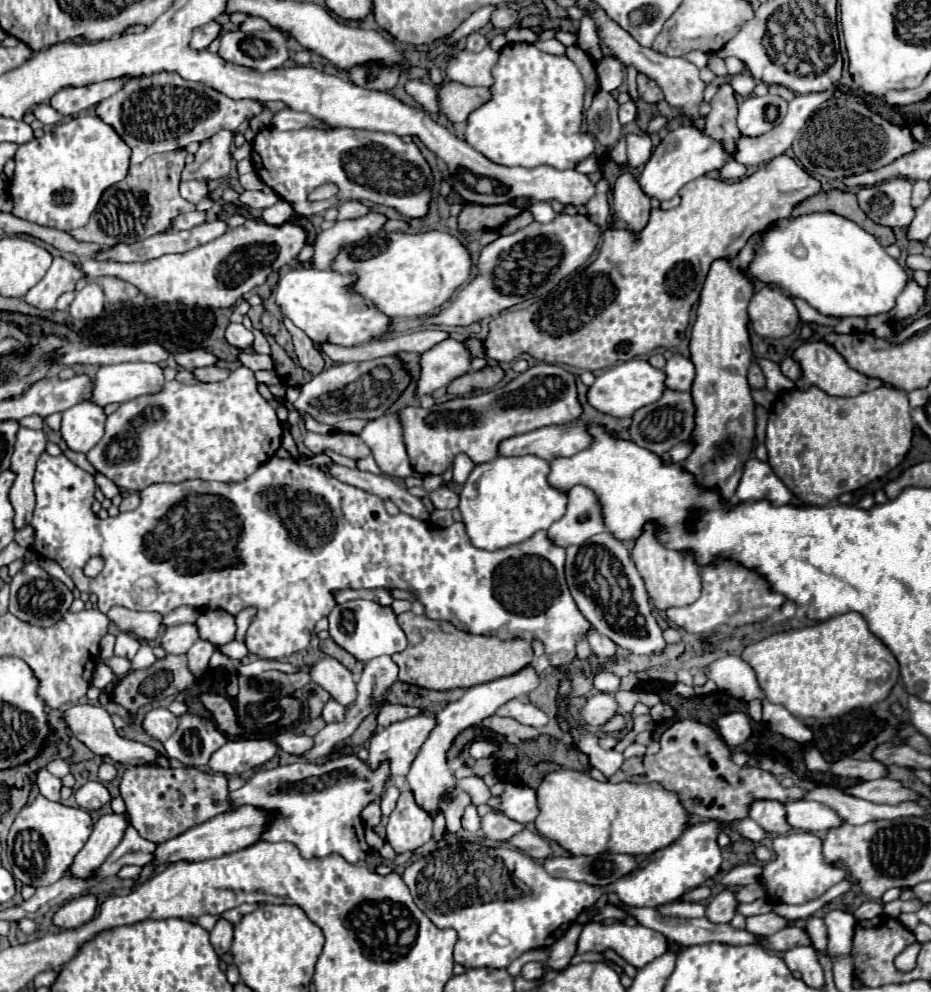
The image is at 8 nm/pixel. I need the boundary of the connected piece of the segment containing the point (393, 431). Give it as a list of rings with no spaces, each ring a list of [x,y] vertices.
[[[384,415],[380,419],[370,421],[362,429],[360,439],[364,439],[364,443],[370,447],[374,461],[382,473],[400,479],[410,477],[414,473],[406,455],[402,427],[396,415]]]

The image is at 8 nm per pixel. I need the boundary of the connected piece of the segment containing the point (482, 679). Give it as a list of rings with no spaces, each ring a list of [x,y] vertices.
[[[406,611],[398,615],[398,623],[408,637],[408,647],[396,655],[392,661],[398,665],[398,677],[404,683],[426,687],[426,689],[468,689],[480,683],[490,683],[492,679],[500,679],[504,675],[514,675],[520,667],[528,667],[532,663],[532,645],[522,639],[500,641],[496,637],[486,635],[470,635],[466,631],[456,629],[448,621],[432,621],[424,615],[414,615]]]

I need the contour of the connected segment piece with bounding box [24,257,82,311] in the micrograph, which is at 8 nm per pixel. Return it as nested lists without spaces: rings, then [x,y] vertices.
[[[54,257],[44,279],[38,285],[34,285],[24,299],[32,307],[52,311],[56,309],[56,299],[66,291],[74,291],[74,285],[80,277],[82,277],[82,271],[76,269],[70,261],[62,257]]]

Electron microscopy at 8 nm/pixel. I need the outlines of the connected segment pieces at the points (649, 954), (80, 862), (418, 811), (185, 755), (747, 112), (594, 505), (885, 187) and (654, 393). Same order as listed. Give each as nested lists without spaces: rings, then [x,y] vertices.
[[[590,921],[584,931],[580,933],[578,939],[578,953],[586,953],[586,951],[606,951],[612,949],[616,951],[626,963],[634,965],[636,969],[642,969],[644,965],[648,965],[650,961],[654,961],[656,957],[664,955],[668,951],[668,939],[664,935],[660,935],[658,931],[652,931],[644,925],[626,925],[626,923],[612,923],[612,925],[604,925],[600,921]]]
[[[104,815],[92,829],[86,845],[78,851],[72,867],[68,867],[68,875],[74,879],[92,879],[106,857],[116,849],[116,845],[124,837],[124,829],[128,825],[126,815]]]
[[[404,789],[400,793],[396,809],[388,817],[386,841],[400,855],[418,849],[430,837],[432,837],[432,817],[422,807],[416,805],[412,791]]]
[[[184,713],[178,717],[178,729],[164,743],[166,755],[186,767],[206,767],[210,755],[226,743],[226,735],[208,717]]]
[[[764,95],[764,97],[748,97],[740,103],[738,113],[738,129],[746,137],[758,137],[774,129],[782,113],[786,113],[786,101],[778,95]]]
[[[576,485],[568,493],[566,515],[550,525],[548,537],[558,547],[570,547],[570,545],[580,545],[592,535],[602,531],[606,531],[606,527],[594,491]]]
[[[896,177],[872,187],[862,187],[858,191],[858,205],[878,225],[910,223],[914,217],[910,193],[912,183],[904,177]]]
[[[632,359],[598,375],[588,391],[588,401],[592,407],[612,417],[632,417],[634,411],[638,411],[640,407],[656,403],[656,399],[660,399],[662,393],[664,393],[664,371],[652,367],[646,359]]]

